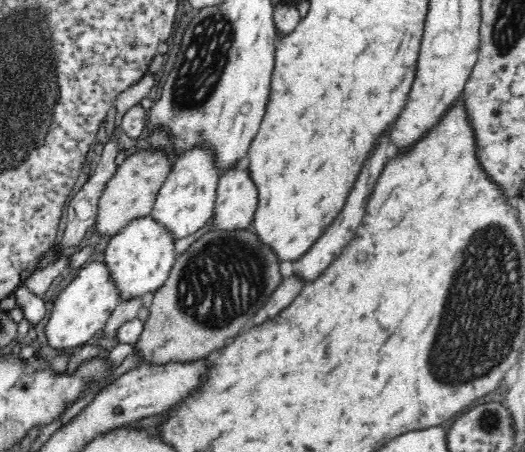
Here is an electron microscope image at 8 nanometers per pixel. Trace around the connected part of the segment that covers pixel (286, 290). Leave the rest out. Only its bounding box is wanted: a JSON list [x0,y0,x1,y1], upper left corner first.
[254,274,304,324]

